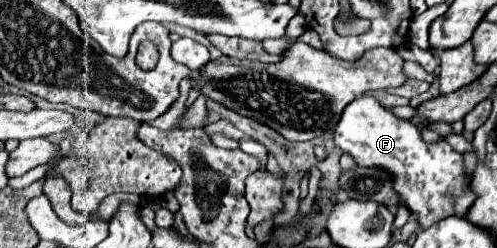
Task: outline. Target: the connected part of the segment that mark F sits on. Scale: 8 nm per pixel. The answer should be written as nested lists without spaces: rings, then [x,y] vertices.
[[[362,95],[346,105],[334,129],[336,145],[350,153],[362,167],[382,167],[394,175],[396,191],[412,213],[420,215],[420,227],[426,229],[448,215],[464,215],[474,197],[468,189],[468,179],[462,169],[462,155],[444,139],[428,145],[420,137],[420,129],[398,119],[374,97]]]

